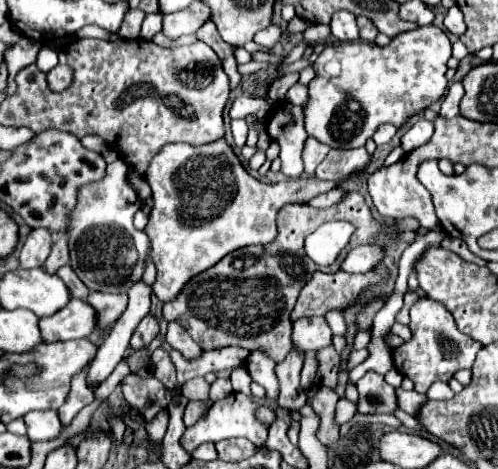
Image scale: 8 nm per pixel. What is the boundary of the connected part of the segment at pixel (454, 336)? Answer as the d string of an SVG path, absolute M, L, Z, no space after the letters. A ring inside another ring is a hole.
M420 295L418 301L410 309L410 341L404 341L400 347L392 349L394 367L408 379L412 379L414 389L418 393L426 393L434 381L450 381L456 371L470 369L474 365L476 353L480 351L480 343L468 339L464 333L456 329L454 317L430 297Z

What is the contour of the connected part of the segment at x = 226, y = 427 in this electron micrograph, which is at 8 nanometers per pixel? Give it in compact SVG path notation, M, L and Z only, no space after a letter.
M240 392L231 393L226 399L216 401L214 407L210 409L208 417L206 417L206 419L200 419L194 427L190 427L190 429L184 433L184 437L182 437L182 447L184 447L188 453L192 453L192 451L194 451L200 443L204 443L204 441L216 443L216 441L228 439L228 437L246 437L246 439L250 439L254 445L262 445L264 439L268 437L268 425L262 423L262 421L256 417L256 411L258 411L260 407L262 407L262 405L254 403L248 395L244 395Z

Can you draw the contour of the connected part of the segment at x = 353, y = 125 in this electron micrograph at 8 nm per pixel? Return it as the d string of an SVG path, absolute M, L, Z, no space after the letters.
M434 25L404 31L398 37L394 37L386 47L378 47L366 41L338 43L338 45L324 47L324 51L318 55L318 59L312 65L316 77L308 85L310 99L304 107L306 131L328 147L356 149L356 147L364 147L364 143L376 133L380 125L390 123L396 129L400 129L404 123L410 121L410 117L424 111L444 95L448 87L444 73L450 55L452 55L452 47L446 33Z

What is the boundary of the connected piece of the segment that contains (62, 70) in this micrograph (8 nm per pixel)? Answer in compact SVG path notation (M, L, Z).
M60 65L60 67L54 67L52 71L48 71L48 83L50 83L50 89L54 89L54 91L66 89L70 85L70 81L72 81L72 71L66 65Z

